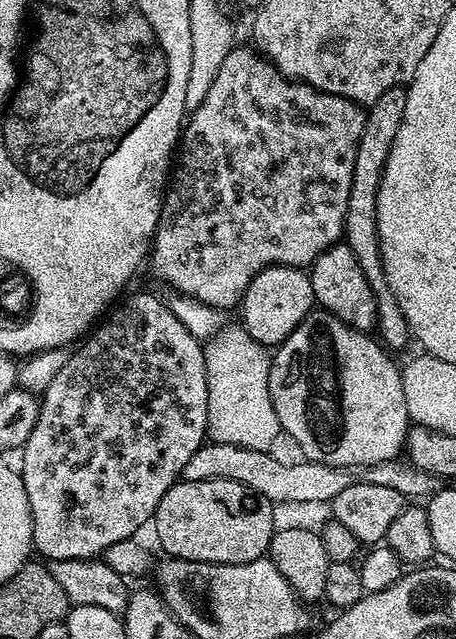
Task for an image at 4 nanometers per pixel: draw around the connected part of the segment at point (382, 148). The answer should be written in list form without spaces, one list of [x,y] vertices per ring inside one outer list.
[[[395,86],[384,90],[384,94],[380,94],[380,98],[376,98],[376,102],[368,106],[364,134],[360,134],[360,146],[356,150],[356,170],[352,170],[352,190],[348,198],[348,214],[344,233],[344,242],[350,247],[352,254],[356,254],[360,262],[360,270],[364,270],[364,278],[368,278],[368,286],[372,286],[374,291],[374,297],[378,303],[376,332],[381,343],[390,350],[402,348],[406,343],[411,343],[412,337],[408,322],[386,281],[386,275],[382,269],[382,257],[378,255],[376,201],[382,168],[386,164],[386,156],[390,153],[392,142],[396,138],[396,130],[400,130],[405,105],[406,88]]]

